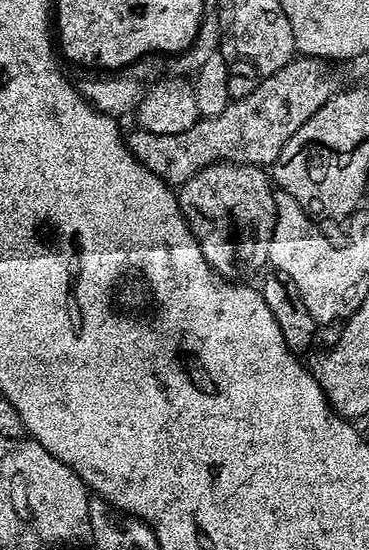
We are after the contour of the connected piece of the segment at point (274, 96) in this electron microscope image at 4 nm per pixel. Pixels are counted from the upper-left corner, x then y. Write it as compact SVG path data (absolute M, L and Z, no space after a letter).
M296 57L284 69L265 76L248 96L231 101L224 113L211 119L199 118L184 133L161 135L134 129L128 135L130 151L156 177L171 185L188 182L200 169L216 161L273 165L292 133L335 94L330 67L325 59Z

